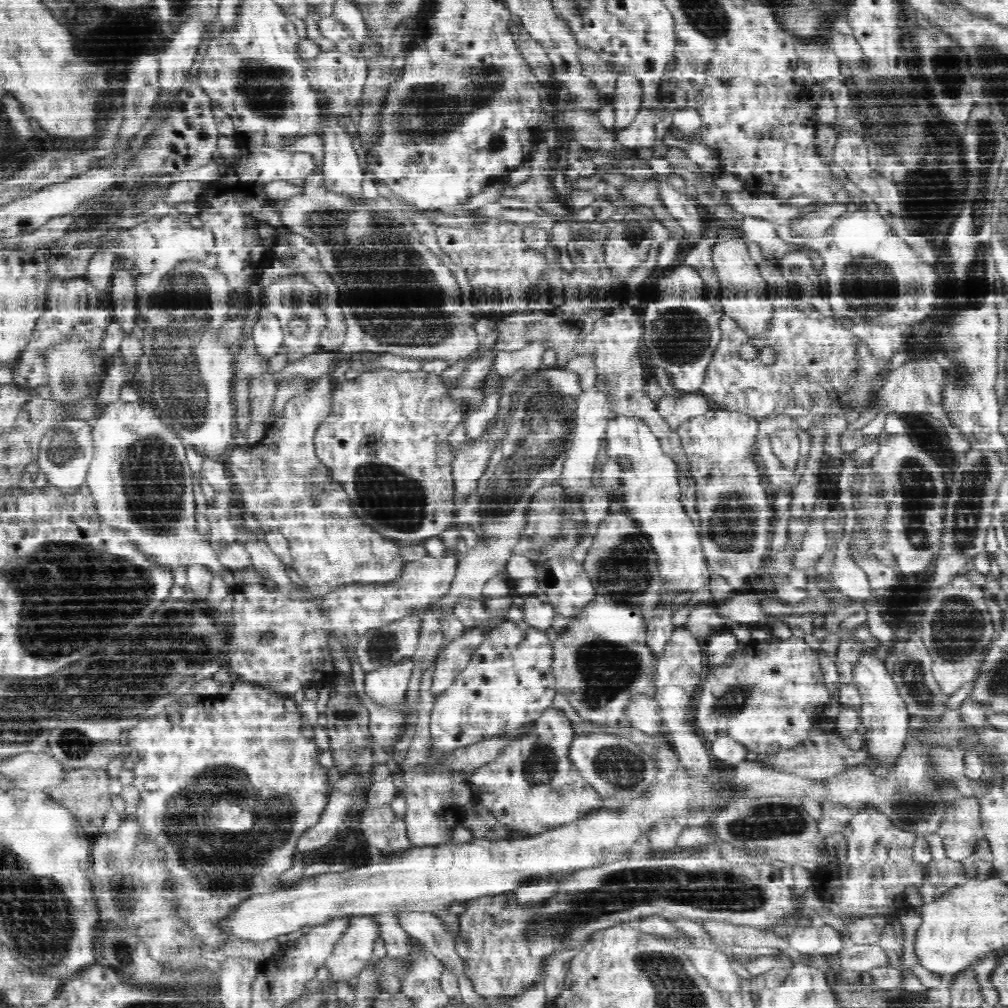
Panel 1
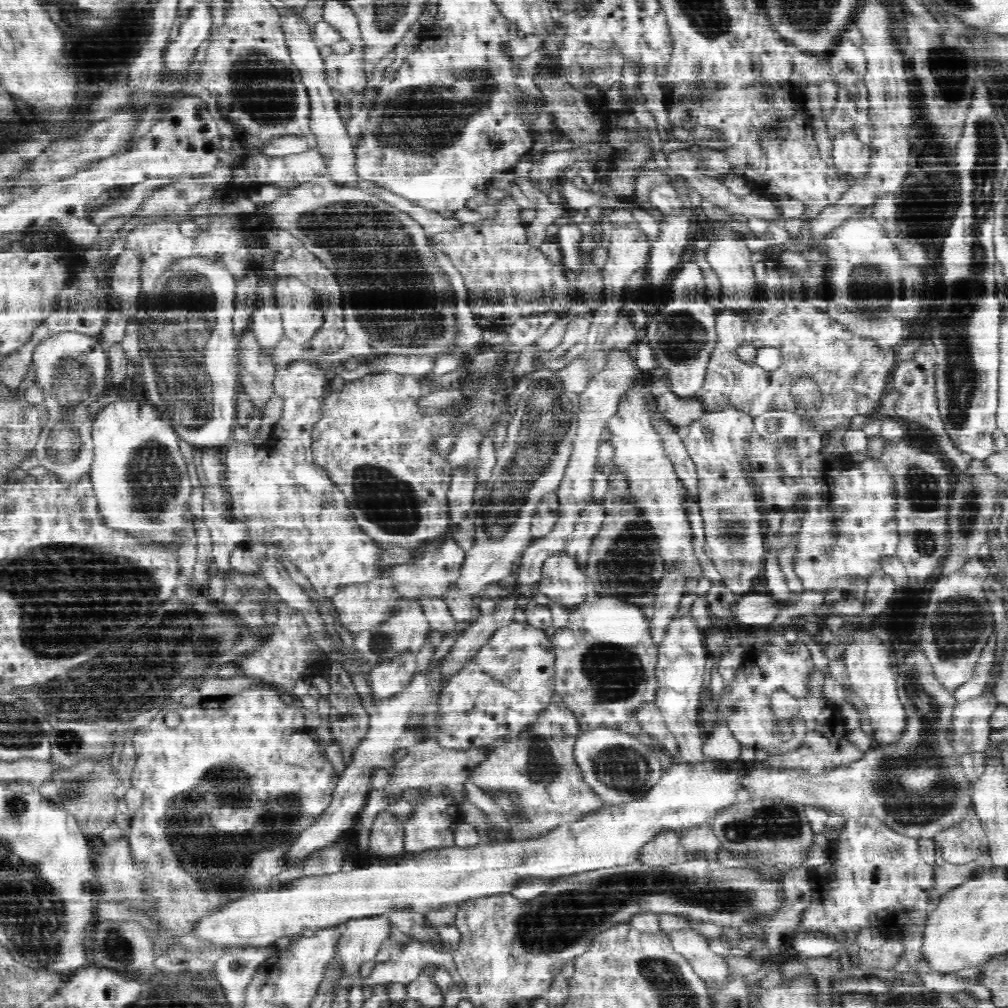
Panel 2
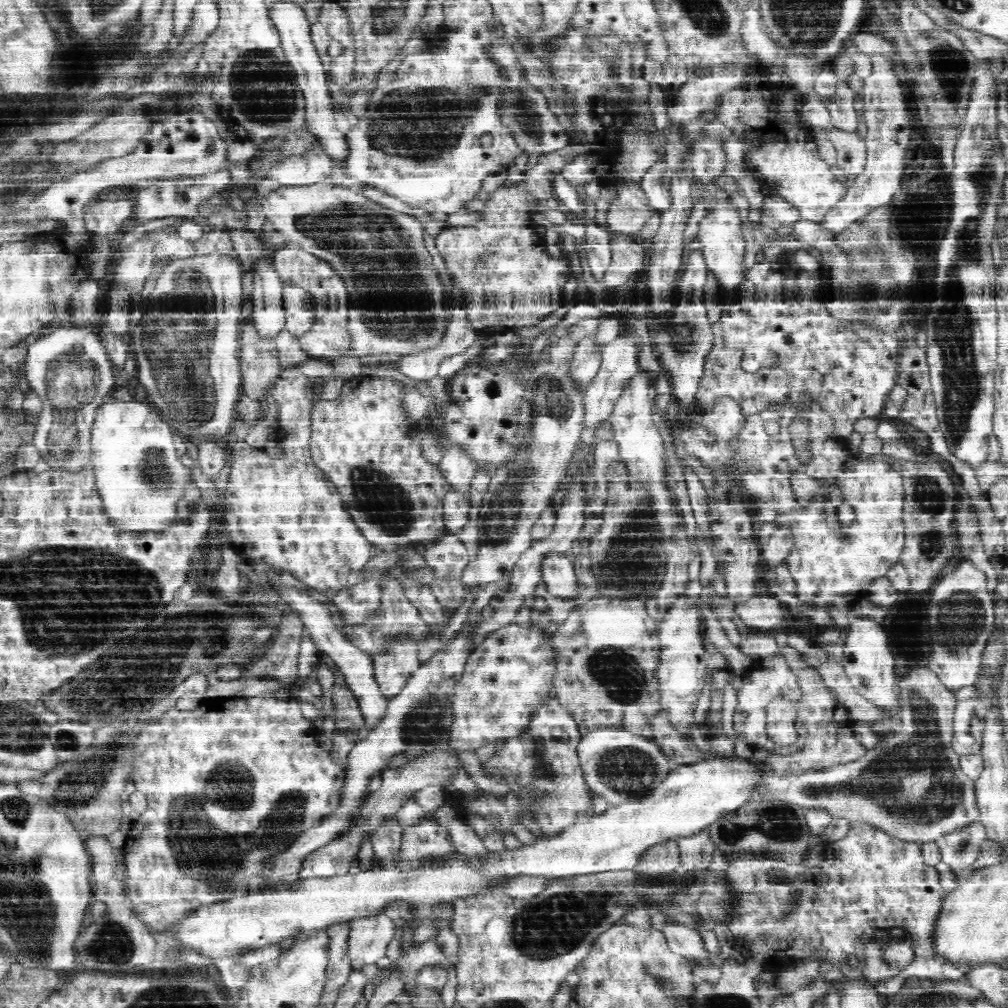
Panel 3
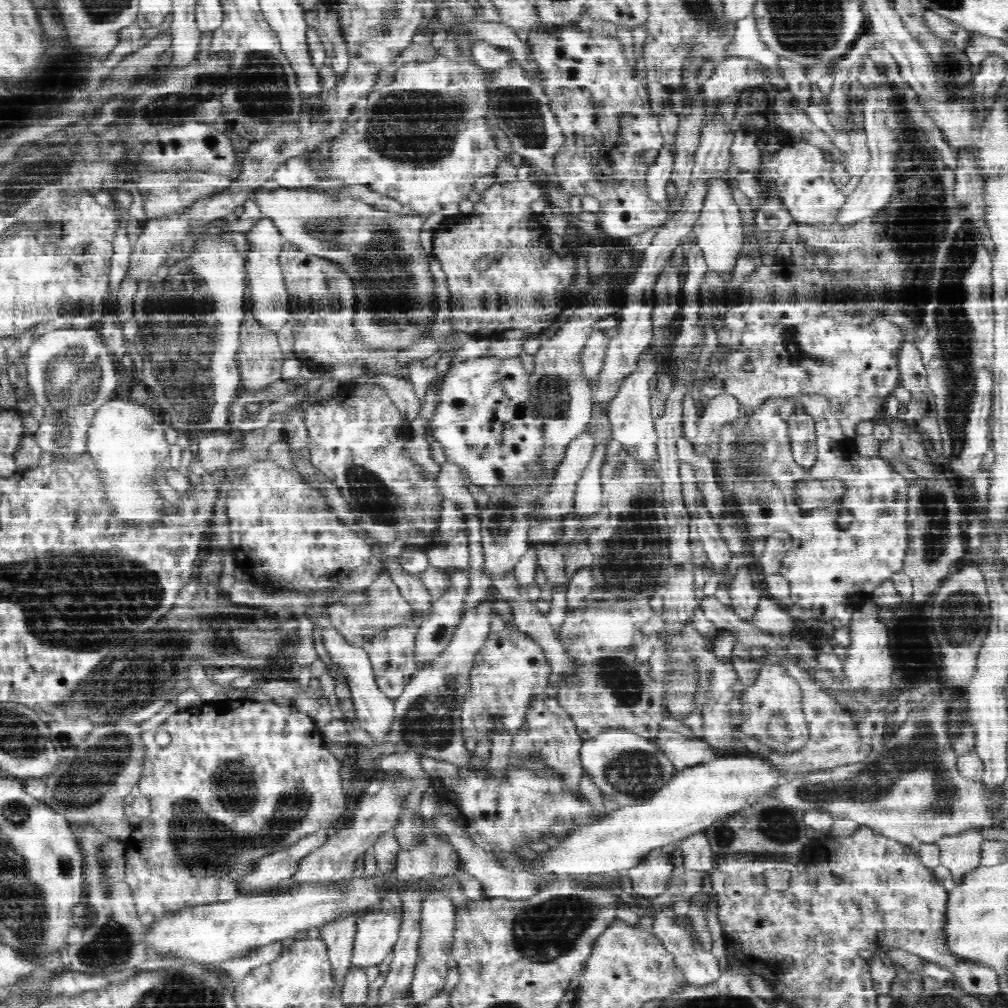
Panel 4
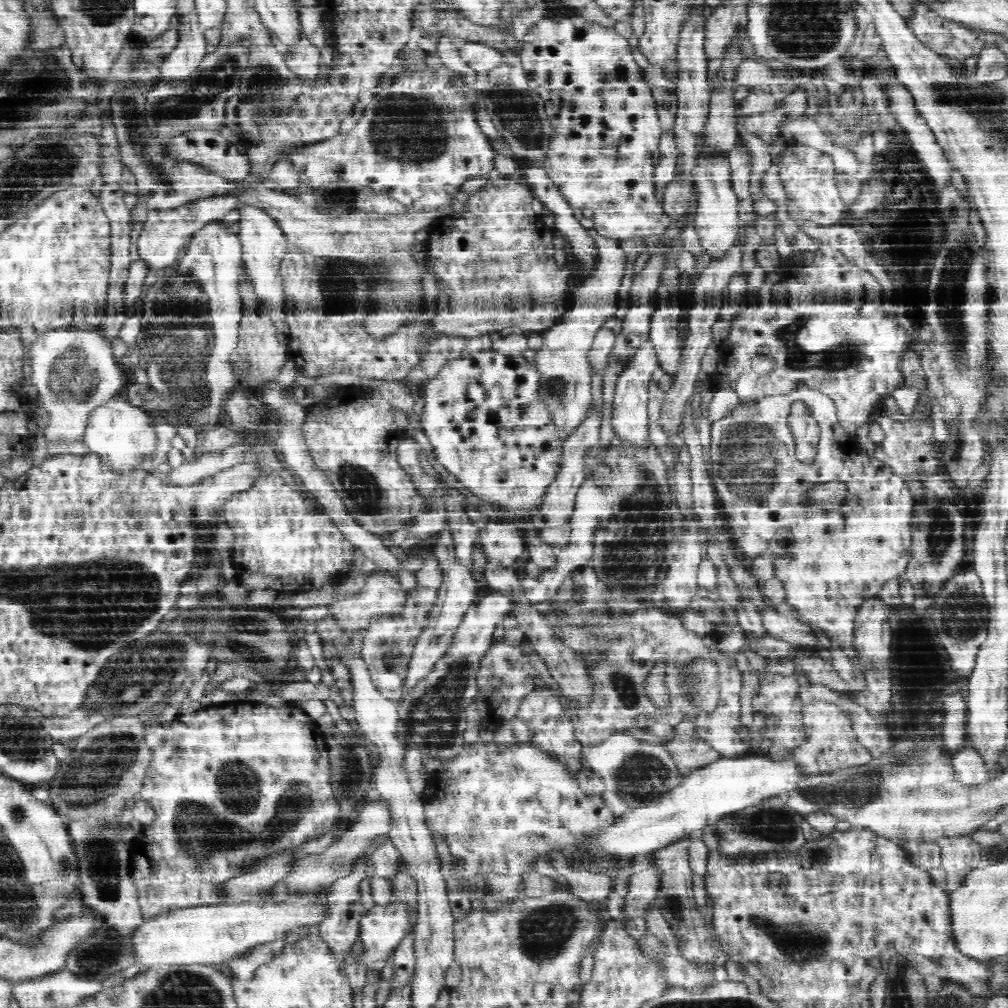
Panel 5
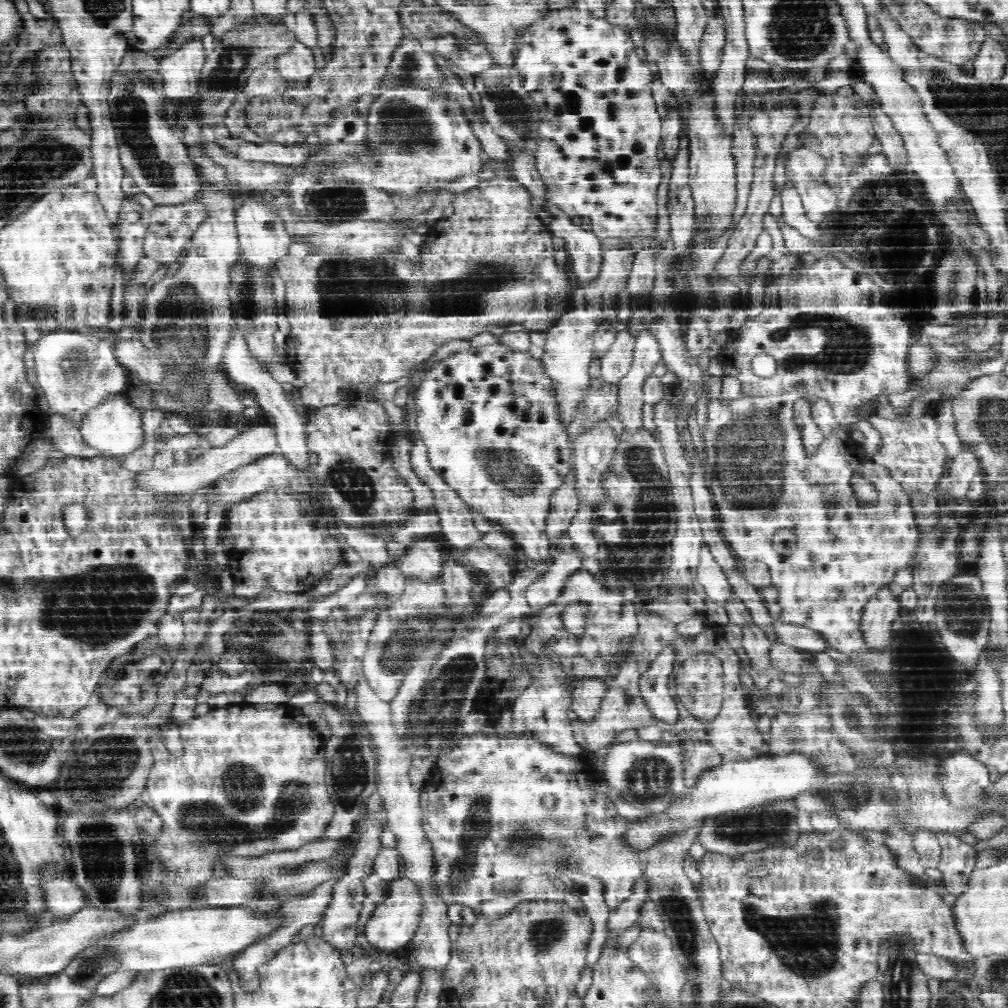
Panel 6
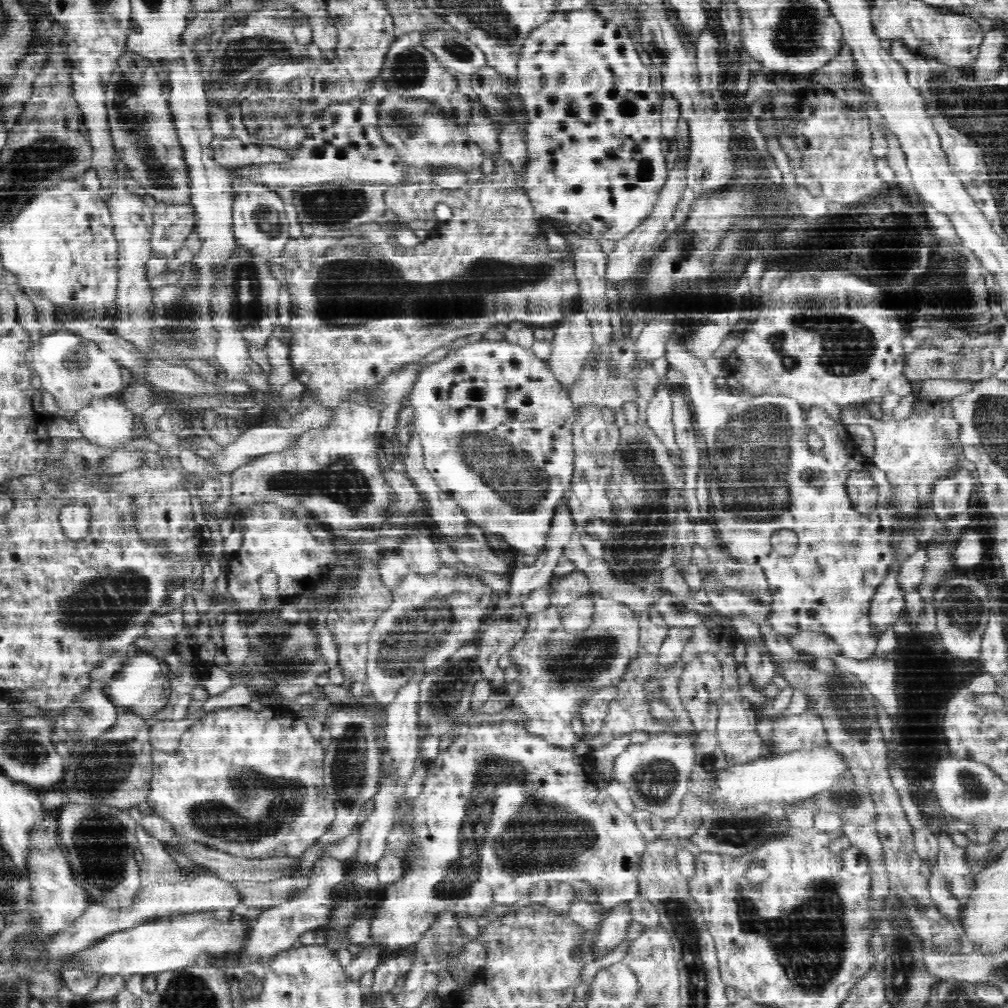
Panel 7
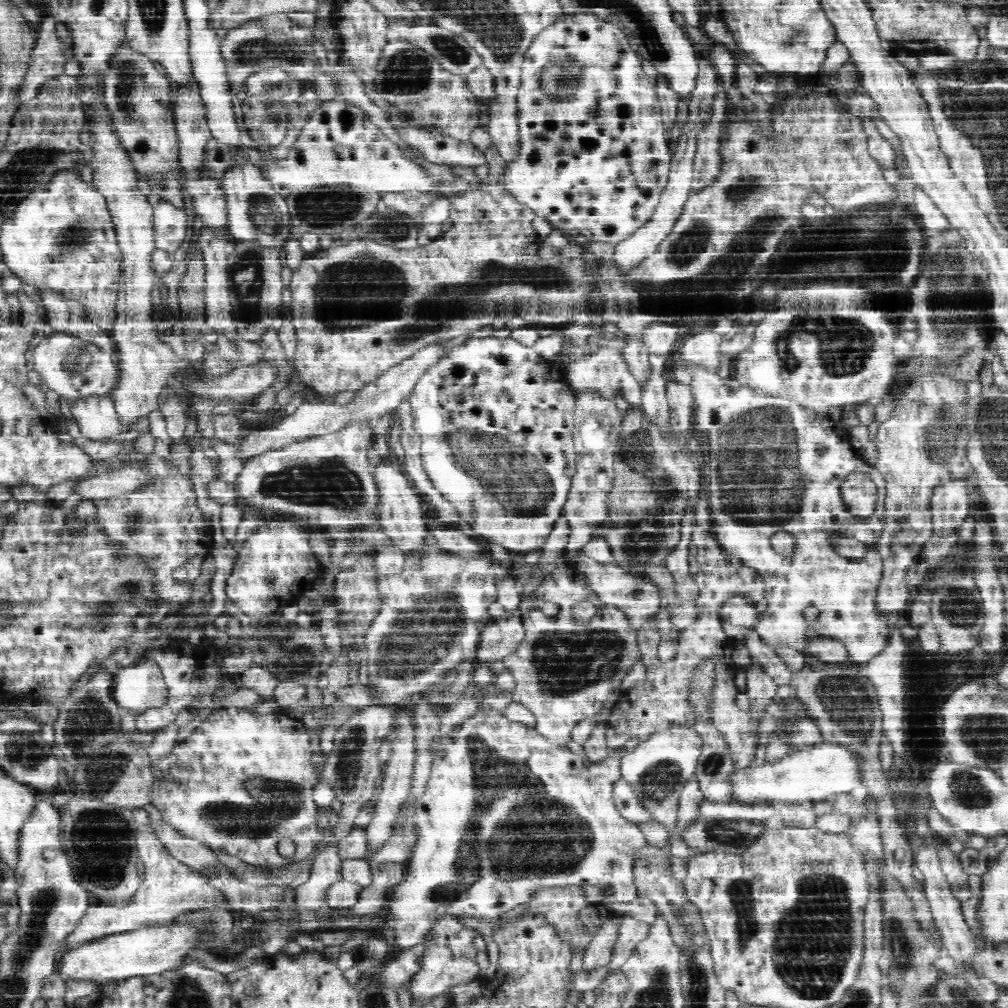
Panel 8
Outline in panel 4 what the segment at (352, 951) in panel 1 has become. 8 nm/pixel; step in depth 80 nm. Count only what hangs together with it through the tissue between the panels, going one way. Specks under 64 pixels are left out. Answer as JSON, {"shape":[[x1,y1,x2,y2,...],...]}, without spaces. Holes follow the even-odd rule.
{"shape":[[378,909,358,917,353,937,352,966,366,968,380,965,393,951,400,926,401,918,389,916]]}

